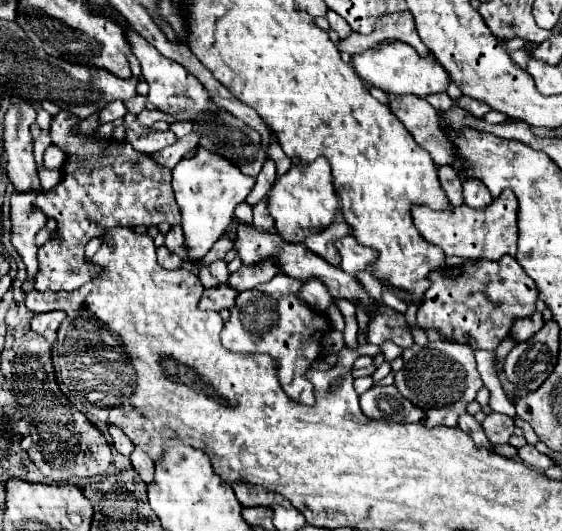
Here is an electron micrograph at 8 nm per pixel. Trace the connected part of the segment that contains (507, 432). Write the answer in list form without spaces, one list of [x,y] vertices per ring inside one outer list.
[[[491,412],[483,420],[483,430],[485,430],[489,442],[493,446],[497,446],[497,444],[509,444],[509,438],[511,438],[515,426],[513,426],[513,420],[509,416],[499,414],[499,412]]]

